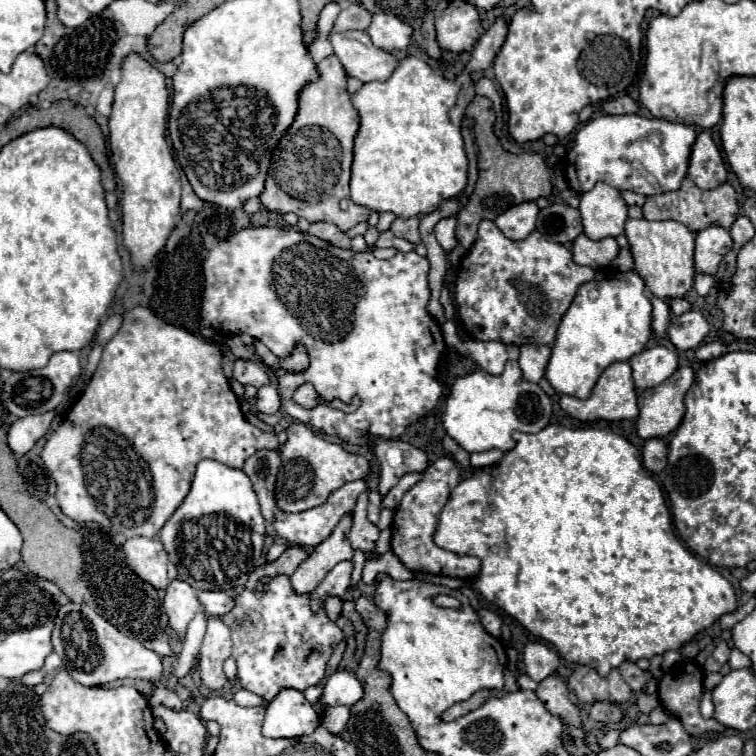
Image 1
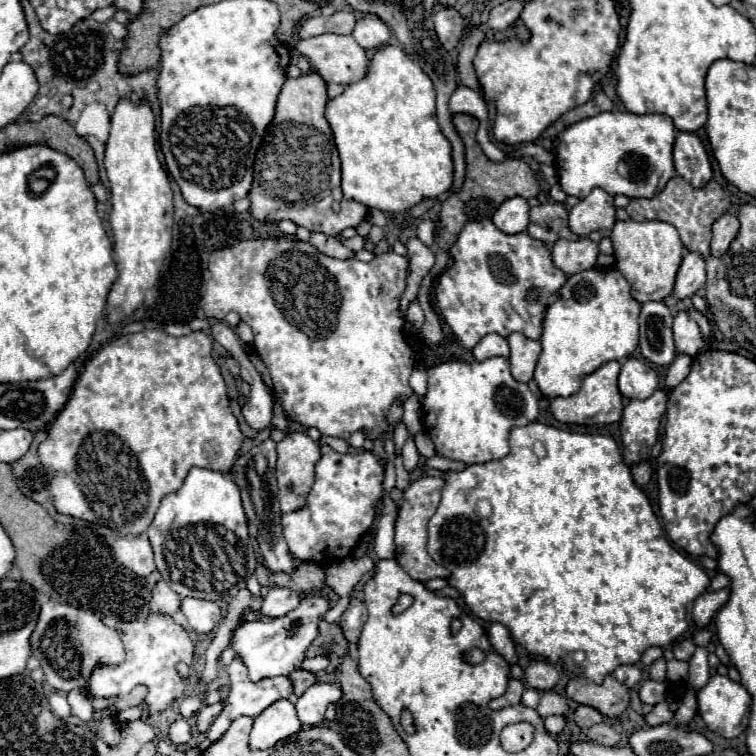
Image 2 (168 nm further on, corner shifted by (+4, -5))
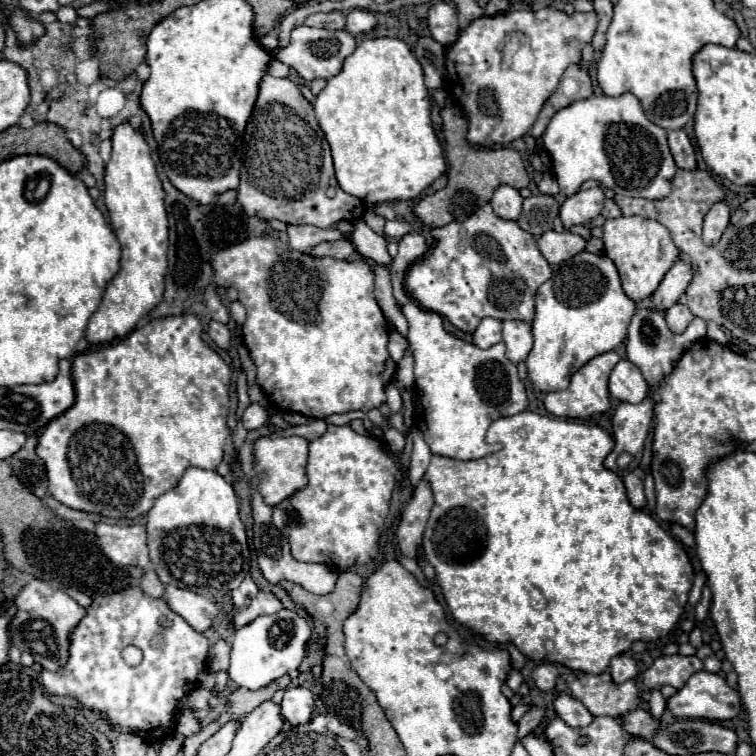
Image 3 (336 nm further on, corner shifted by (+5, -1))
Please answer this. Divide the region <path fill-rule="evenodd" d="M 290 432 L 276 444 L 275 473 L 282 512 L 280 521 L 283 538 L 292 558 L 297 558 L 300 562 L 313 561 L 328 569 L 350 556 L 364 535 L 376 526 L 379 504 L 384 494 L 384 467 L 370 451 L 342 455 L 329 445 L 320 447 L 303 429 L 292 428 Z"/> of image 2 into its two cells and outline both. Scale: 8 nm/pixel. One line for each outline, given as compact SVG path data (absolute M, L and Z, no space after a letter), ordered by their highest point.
M292 428L281 441L276 444L277 464L276 478L280 496L282 514L302 509L307 504L307 496L315 482L315 464L321 459L321 448L306 435L303 429Z
M329 445L321 448L321 459L315 464L315 482L307 496L307 504L302 509L285 513L281 516L283 538L285 539L292 558L302 561L313 561L325 569L336 565L350 556L351 552L378 520L379 504L382 502L384 489L384 467L379 464L370 451L361 453L337 453Z

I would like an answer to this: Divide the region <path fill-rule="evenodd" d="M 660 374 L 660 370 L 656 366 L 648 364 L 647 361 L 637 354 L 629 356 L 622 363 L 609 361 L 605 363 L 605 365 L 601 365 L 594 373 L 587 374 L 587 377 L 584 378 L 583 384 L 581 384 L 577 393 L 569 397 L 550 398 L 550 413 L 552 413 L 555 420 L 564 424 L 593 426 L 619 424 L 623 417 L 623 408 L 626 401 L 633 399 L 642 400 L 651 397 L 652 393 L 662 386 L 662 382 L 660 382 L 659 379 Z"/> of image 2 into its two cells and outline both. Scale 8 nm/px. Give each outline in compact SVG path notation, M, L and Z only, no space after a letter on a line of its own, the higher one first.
M635 354L621 363L618 387L625 401L647 399L662 386L660 370Z
M609 361L594 373L587 374L579 391L569 397L550 398L550 413L555 420L564 424L605 426L620 423L623 417L625 399L619 391L618 381L621 363Z

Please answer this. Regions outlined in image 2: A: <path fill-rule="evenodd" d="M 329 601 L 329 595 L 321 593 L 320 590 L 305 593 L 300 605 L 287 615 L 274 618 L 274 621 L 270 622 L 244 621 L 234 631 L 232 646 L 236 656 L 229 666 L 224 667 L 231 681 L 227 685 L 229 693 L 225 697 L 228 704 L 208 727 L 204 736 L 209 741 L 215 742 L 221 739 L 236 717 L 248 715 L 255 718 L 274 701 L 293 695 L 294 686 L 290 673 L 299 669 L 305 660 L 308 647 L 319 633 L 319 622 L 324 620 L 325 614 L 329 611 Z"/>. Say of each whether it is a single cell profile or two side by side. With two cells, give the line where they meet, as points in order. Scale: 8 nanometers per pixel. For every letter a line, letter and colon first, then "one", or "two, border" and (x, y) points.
A: two, border (236, 656), (241, 658), (248, 676), (254, 681), (266, 676), (289, 676)

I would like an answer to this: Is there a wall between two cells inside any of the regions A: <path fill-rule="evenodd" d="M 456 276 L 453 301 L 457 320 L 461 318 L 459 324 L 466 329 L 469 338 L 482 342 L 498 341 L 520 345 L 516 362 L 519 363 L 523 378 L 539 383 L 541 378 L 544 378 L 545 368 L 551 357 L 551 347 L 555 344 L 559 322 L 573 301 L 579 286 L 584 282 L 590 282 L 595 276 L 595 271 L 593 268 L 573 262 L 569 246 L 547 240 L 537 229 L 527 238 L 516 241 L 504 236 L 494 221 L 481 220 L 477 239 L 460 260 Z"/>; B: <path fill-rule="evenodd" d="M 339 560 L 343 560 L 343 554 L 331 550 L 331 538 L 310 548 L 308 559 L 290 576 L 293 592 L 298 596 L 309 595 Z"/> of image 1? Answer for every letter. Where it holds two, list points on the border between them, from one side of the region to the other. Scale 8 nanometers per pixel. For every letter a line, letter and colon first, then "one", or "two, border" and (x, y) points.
A: two, border (520, 345), (522, 343), (534, 342), (544, 343), (550, 347)
B: one

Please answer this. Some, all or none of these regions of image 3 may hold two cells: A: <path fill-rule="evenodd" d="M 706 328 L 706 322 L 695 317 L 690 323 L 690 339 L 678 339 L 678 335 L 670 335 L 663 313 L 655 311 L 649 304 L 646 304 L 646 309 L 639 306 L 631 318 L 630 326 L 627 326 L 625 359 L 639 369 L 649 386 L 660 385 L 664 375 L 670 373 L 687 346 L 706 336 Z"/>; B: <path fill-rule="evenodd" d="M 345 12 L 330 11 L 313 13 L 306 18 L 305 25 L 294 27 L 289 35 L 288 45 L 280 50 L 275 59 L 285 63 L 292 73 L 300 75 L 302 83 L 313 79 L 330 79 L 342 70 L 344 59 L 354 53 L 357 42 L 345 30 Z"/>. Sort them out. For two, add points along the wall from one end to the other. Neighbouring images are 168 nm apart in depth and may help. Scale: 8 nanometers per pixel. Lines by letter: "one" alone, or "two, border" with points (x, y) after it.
A: one
B: two, border (305, 24), (314, 27), (344, 30)

